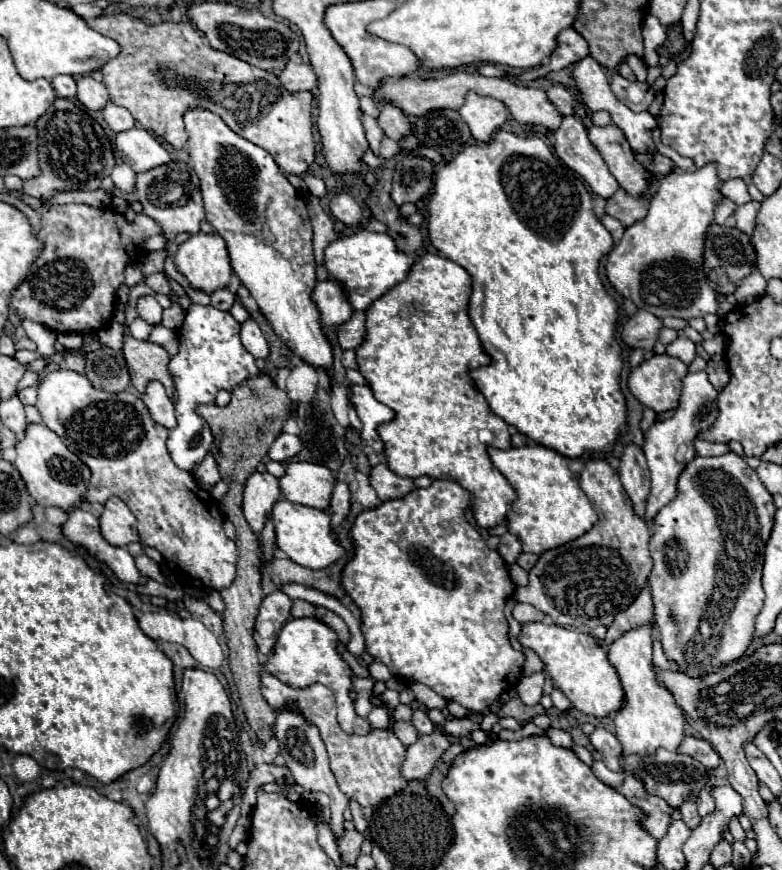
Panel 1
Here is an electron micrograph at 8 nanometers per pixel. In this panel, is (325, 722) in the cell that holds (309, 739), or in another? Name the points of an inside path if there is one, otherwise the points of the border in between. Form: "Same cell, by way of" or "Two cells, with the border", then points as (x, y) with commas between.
Two cells, with the border (277, 713), (285, 710), (285, 707), (294, 708), (312, 726), (318, 728), (328, 753), (332, 774), (334, 774), (338, 786)

